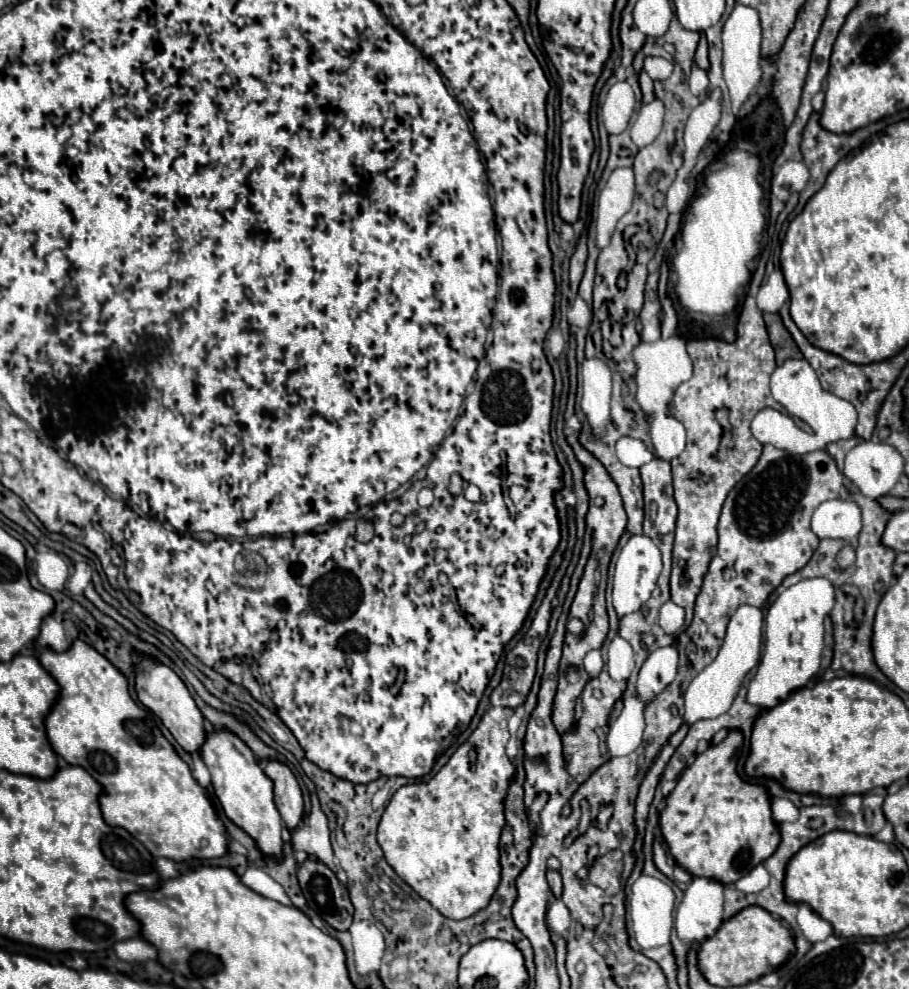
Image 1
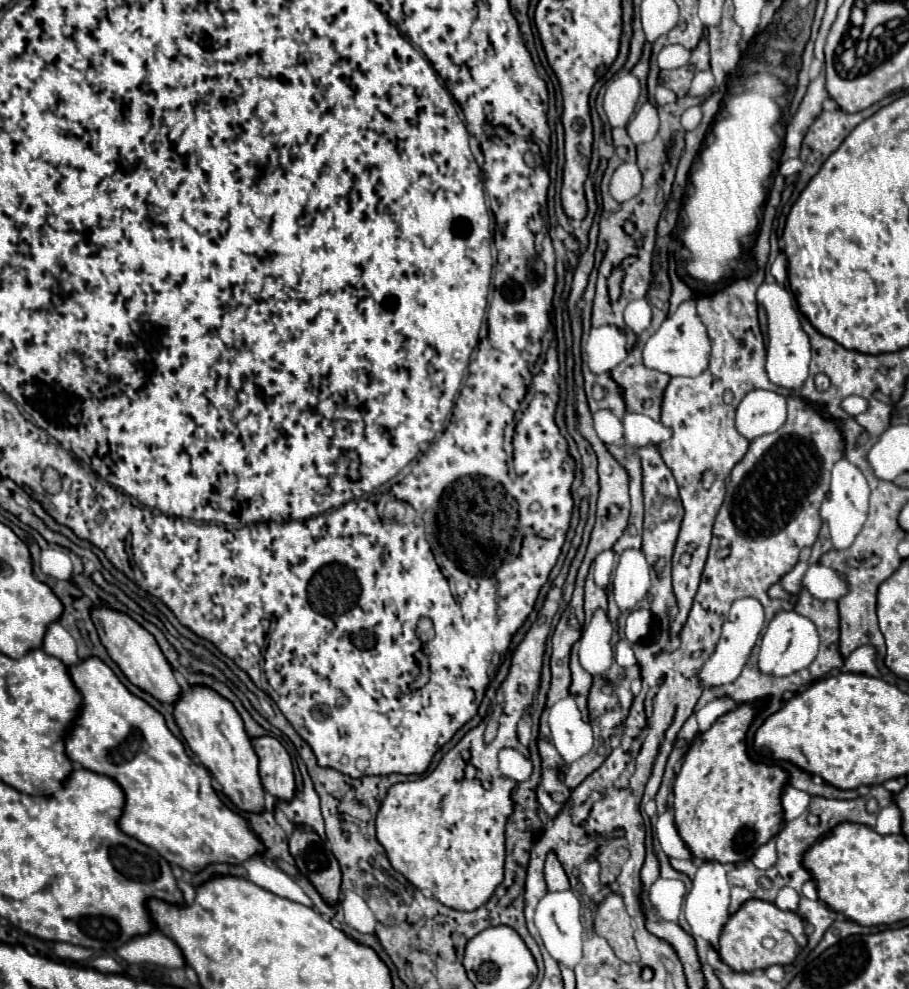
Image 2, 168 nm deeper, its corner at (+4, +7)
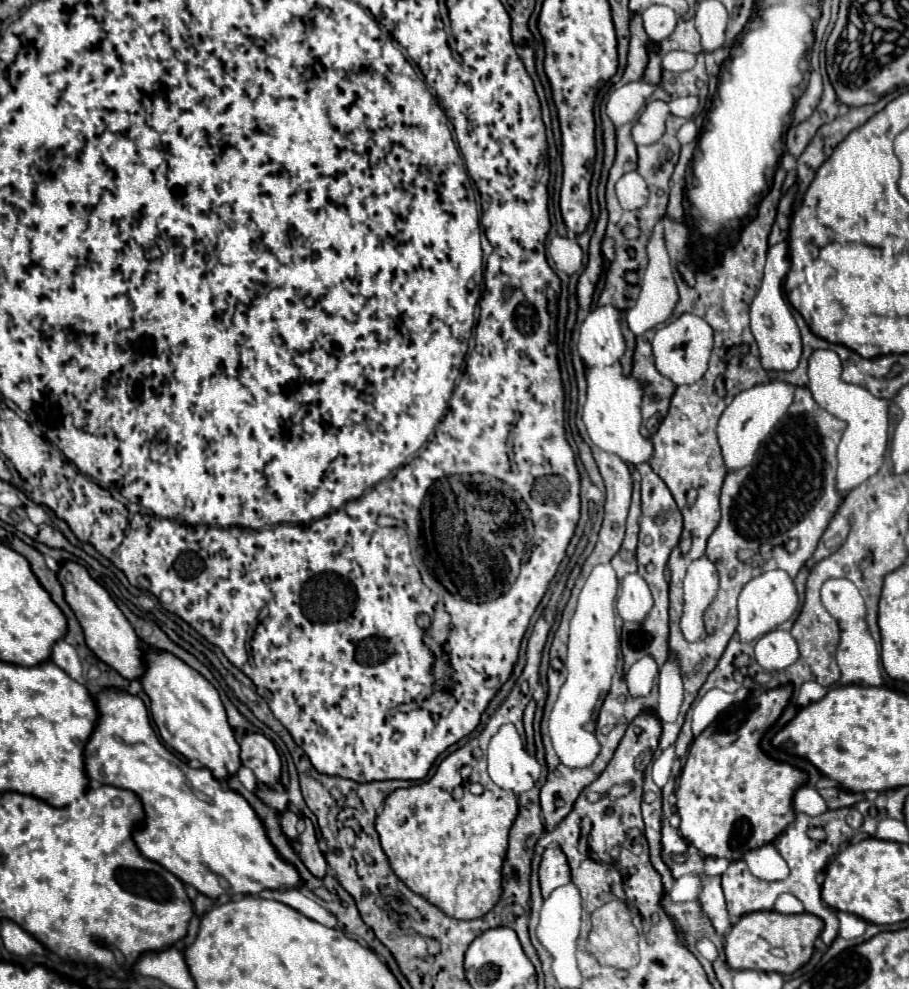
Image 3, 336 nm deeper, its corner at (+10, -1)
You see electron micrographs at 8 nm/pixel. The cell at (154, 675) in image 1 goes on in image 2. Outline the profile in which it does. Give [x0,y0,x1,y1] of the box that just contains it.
[91,604,181,704]

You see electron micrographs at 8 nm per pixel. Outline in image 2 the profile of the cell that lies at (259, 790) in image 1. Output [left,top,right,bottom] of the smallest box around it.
[173,686,265,812]

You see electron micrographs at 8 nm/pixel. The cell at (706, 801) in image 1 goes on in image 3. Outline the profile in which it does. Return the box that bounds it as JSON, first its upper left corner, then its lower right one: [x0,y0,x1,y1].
[675,686,807,860]

